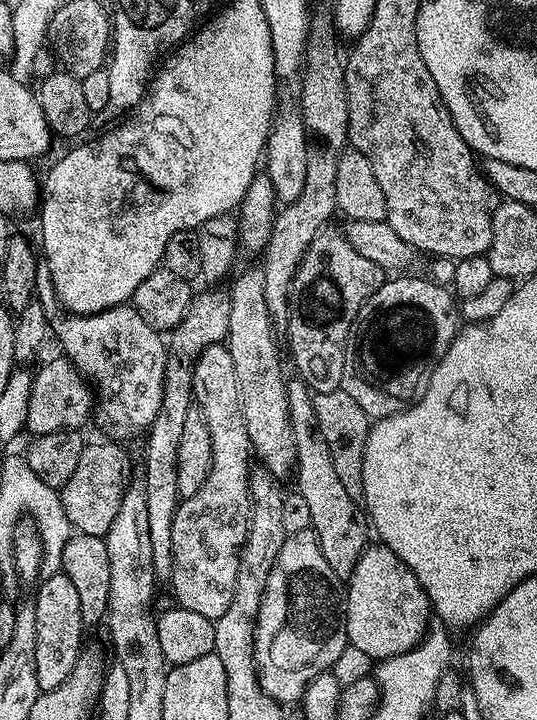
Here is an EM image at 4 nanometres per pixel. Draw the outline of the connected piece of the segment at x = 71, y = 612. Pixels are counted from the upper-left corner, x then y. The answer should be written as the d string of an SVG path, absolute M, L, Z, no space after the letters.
M63 574L45 576L39 581L34 607L38 626L38 646L34 646L34 670L38 670L38 686L41 692L52 692L74 670L78 658L82 655L80 639L86 635L82 622L82 606L78 602L78 589L70 578Z

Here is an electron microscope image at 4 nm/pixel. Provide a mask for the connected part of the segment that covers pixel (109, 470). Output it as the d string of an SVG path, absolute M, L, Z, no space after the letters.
M104 442L108 444L85 443L82 450L82 458L78 458L78 466L74 469L74 474L65 482L64 487L59 489L61 504L64 507L66 518L73 529L82 536L103 537L110 530L110 522L120 505L120 497L126 491L124 484L124 452L119 443Z

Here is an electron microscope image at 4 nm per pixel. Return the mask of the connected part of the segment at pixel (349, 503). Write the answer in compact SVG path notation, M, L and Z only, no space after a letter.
M299 378L289 379L287 385L290 422L296 443L295 487L310 505L312 519L310 527L322 546L322 554L326 557L330 570L334 570L340 581L346 582L354 574L358 558L370 543L368 537L370 521L365 509L358 503L357 497L346 494L346 486L342 486L342 481L334 470L334 458L330 458L330 446L326 446L326 438L322 438L322 430L318 426L318 414L315 413L312 401L313 393Z

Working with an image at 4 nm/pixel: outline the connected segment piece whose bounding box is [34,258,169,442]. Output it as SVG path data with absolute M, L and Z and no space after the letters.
M43 258L37 261L35 268L35 292L35 301L44 308L51 335L56 335L60 343L59 351L87 377L94 389L94 424L96 422L108 435L105 437L116 442L125 442L139 432L140 435L147 433L162 406L164 375L169 360L165 337L152 328L150 322L146 322L146 318L142 318L142 314L138 314L130 304L107 308L105 312L95 312L89 316L72 315L57 299L49 263Z

